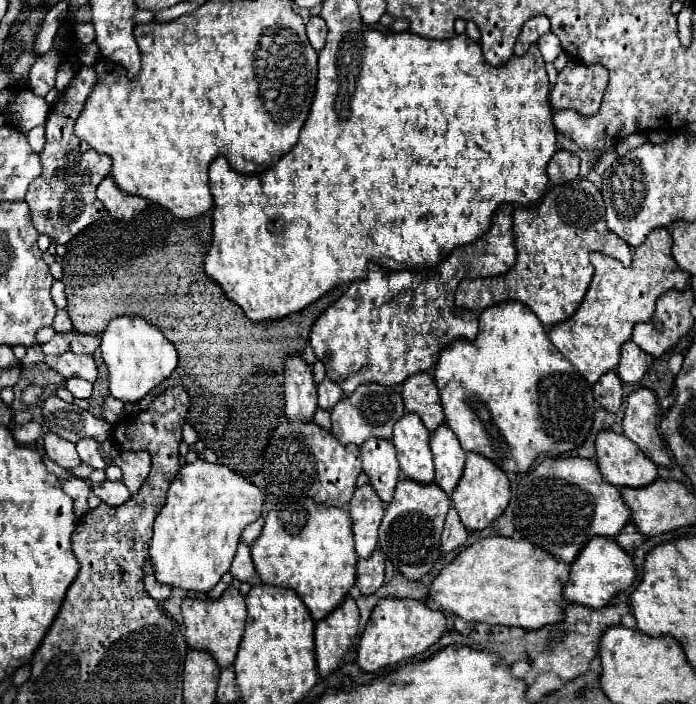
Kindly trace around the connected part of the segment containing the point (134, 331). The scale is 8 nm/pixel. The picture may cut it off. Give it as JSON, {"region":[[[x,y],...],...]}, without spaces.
{"region":[[[138,315],[114,317],[108,323],[108,327],[102,331],[100,349],[102,349],[102,359],[108,365],[110,395],[124,403],[140,401],[158,383],[168,379],[178,363],[174,345],[164,337],[164,333],[158,327],[150,325]]]}

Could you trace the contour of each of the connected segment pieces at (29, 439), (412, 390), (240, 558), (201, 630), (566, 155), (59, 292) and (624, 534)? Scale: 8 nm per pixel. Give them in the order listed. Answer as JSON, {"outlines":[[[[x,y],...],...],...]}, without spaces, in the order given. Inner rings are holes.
{"outlines":[[[[28,421],[28,423],[24,423],[24,425],[16,425],[16,427],[12,429],[12,435],[14,435],[14,439],[16,439],[18,443],[30,445],[30,443],[34,443],[34,441],[42,435],[42,425],[36,423],[36,421]]],[[[428,371],[414,373],[402,383],[404,407],[410,413],[420,415],[428,431],[434,431],[444,423],[444,411],[438,395],[438,387]]],[[[240,541],[238,543],[238,549],[236,549],[236,555],[234,555],[234,561],[232,561],[232,567],[230,567],[230,573],[234,577],[238,577],[240,581],[248,581],[250,585],[258,585],[260,579],[254,571],[254,565],[252,565],[252,559],[250,559],[250,547]]],[[[230,585],[220,599],[186,597],[182,601],[182,617],[186,627],[184,635],[192,649],[202,649],[212,653],[220,667],[228,667],[234,663],[240,639],[244,635],[244,623],[246,623],[246,603],[236,587]]],[[[556,151],[548,163],[548,177],[554,185],[574,181],[578,177],[578,155],[572,151]]],[[[58,279],[58,281],[54,281],[54,285],[52,285],[52,299],[54,299],[54,303],[56,303],[56,307],[58,309],[64,309],[66,307],[66,293],[64,293],[64,283]]],[[[628,523],[628,525],[620,531],[620,535],[616,535],[614,539],[616,539],[616,543],[618,543],[622,549],[626,549],[626,551],[630,551],[630,553],[632,553],[638,545],[644,543],[644,537],[636,531],[636,527],[634,527],[632,523]]]]}

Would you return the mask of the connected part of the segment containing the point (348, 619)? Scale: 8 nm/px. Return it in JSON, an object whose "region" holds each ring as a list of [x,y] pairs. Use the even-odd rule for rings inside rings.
{"region":[[[348,595],[338,609],[316,623],[316,663],[322,677],[328,677],[338,667],[338,661],[352,645],[358,633],[358,617],[358,605]]]}

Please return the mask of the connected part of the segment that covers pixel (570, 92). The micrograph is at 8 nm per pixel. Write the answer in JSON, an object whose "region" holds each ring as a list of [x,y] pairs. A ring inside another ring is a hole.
{"region":[[[568,61],[558,73],[550,93],[554,109],[578,109],[578,113],[594,115],[600,109],[604,89],[608,85],[608,69],[604,65],[582,65]]]}

